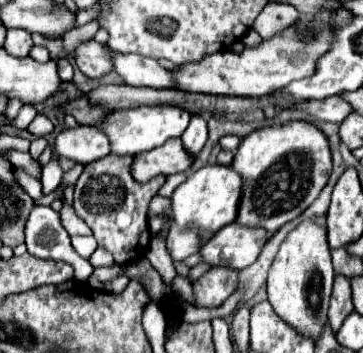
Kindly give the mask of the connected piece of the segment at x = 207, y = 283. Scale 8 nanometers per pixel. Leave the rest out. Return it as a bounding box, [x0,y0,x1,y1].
[194,266,240,308]

